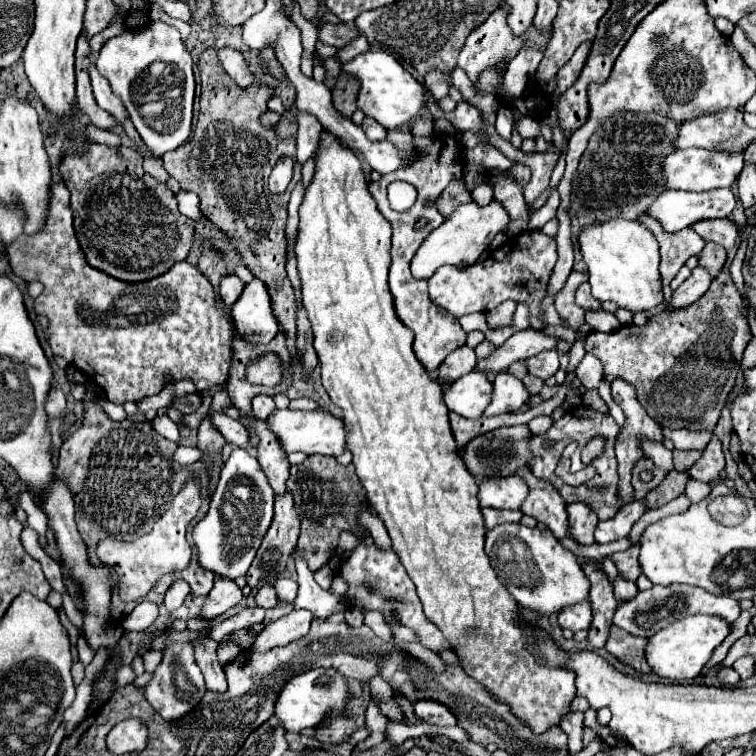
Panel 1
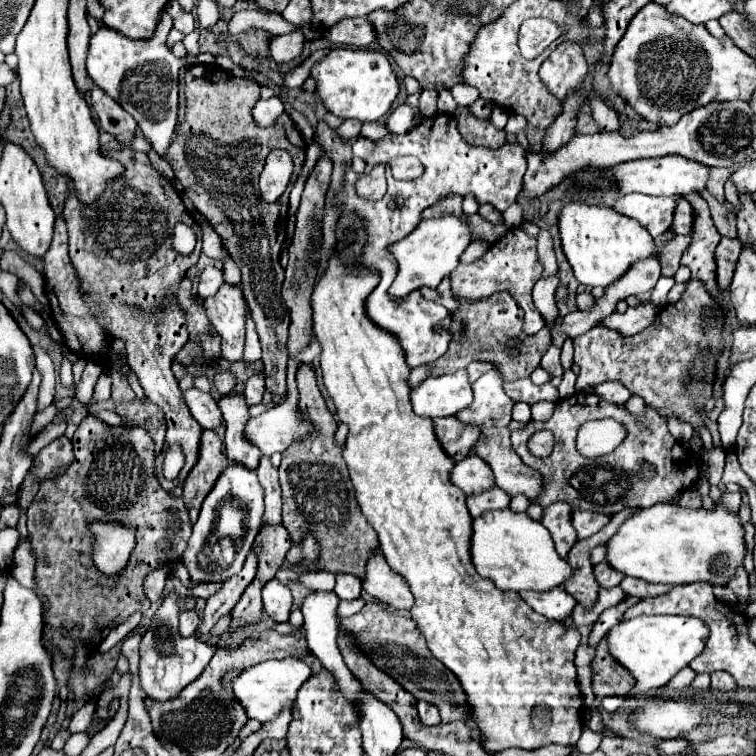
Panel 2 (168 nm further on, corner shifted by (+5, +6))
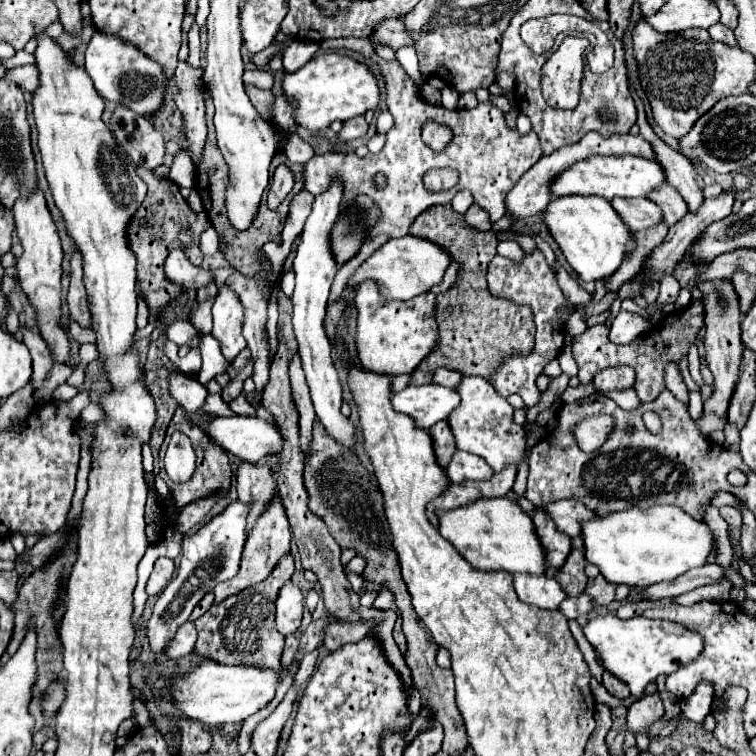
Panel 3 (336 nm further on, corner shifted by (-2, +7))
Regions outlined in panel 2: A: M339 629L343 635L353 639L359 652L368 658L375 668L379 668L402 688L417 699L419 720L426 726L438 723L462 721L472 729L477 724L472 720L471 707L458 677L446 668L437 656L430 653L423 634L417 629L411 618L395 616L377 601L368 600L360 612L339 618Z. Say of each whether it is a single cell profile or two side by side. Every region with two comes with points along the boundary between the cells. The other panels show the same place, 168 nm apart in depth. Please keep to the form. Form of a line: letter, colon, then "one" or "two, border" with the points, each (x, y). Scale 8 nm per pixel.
A: two, border (417, 701), (425, 700), (436, 706), (441, 722)

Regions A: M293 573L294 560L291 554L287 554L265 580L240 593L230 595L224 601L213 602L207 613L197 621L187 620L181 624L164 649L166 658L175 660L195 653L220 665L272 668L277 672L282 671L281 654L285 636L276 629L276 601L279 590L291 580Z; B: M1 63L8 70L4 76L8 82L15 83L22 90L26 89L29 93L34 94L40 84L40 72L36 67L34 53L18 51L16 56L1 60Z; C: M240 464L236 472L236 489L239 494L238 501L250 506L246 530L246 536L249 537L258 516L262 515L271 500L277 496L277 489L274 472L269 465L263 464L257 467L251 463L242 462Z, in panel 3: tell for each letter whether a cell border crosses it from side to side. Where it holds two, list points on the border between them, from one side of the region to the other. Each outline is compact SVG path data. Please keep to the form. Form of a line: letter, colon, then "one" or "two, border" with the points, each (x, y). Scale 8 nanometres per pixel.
A: two, border (194, 622), (197, 637), (192, 652)
B: two, border (35, 65), (17, 65), (8, 70)
C: one

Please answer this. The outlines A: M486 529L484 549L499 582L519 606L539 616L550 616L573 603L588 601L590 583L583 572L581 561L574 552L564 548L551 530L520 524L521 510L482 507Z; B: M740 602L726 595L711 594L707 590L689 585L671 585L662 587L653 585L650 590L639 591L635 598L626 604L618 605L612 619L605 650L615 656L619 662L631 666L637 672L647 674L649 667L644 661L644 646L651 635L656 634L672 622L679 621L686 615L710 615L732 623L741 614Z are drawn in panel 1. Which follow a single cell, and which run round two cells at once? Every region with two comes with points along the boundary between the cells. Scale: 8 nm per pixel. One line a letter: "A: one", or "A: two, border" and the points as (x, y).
A: two, border (519, 523), (499, 523), (486, 529)
B: two, border (612, 625), (618, 625), (630, 633), (646, 639)

